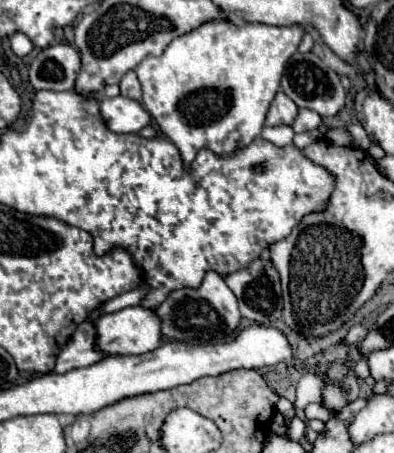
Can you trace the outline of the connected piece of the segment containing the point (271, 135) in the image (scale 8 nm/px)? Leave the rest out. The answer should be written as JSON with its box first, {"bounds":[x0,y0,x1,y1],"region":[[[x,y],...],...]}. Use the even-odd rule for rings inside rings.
{"bounds":[261,125,293,147],"region":[[[277,125],[277,127],[263,127],[261,137],[265,137],[267,141],[275,143],[277,147],[285,147],[293,143],[293,129],[289,125]]]}

